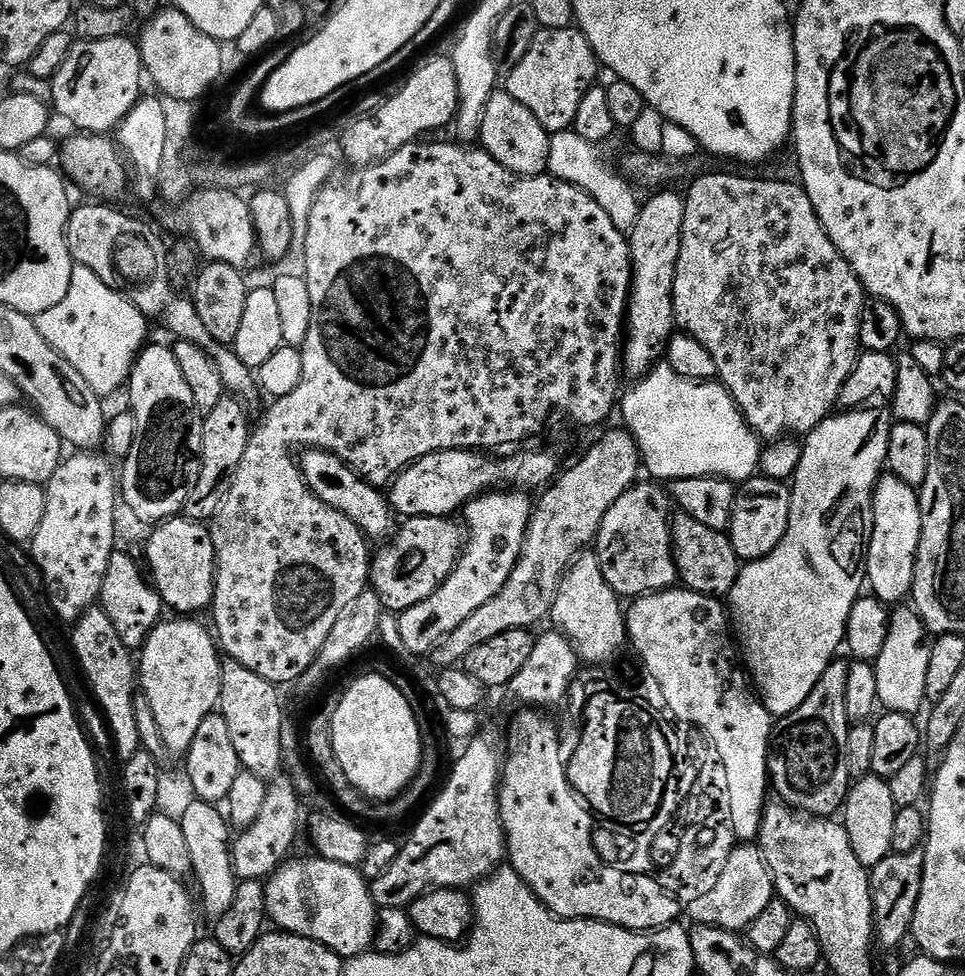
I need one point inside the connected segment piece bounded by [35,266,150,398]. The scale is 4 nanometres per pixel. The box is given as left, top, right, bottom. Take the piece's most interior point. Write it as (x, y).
(95, 328)

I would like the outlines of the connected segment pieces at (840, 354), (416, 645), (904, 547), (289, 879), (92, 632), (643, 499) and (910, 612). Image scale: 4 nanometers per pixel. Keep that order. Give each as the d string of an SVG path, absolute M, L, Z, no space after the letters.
M724 172L701 174L691 181L684 196L686 214L682 222L682 246L678 254L678 266L674 278L672 301L674 302L675 327L690 338L698 338L714 358L719 383L734 398L744 420L764 442L785 438L803 438L813 432L827 416L833 415L840 403L840 391L850 378L861 354L858 322L866 299L864 287L854 274L850 262L842 258L838 246L830 242L806 190L799 183L787 184L784 180L751 180L748 176L727 176Z
M493 490L464 505L462 524L466 529L466 543L463 545L460 559L456 561L456 569L450 573L442 587L430 594L430 598L426 598L426 602L418 602L418 606L410 606L410 610L399 613L398 630L402 630L402 646L405 653L413 652L416 656L427 657L450 633L458 630L458 626L462 626L462 622L466 622L466 618L470 618L470 614L474 614L478 606L486 606L486 602L490 602L490 598L497 596L506 586L522 554L528 524L532 520L534 500L528 496L531 495L524 490Z
M881 475L872 499L872 536L868 539L866 584L871 595L889 606L900 606L912 595L918 542L922 538L920 494L902 478Z
M297 858L289 859L287 862L280 865L271 876L268 877L264 884L265 890L265 906L267 908L267 919L276 923L273 924L277 929L290 932L293 936L305 936L314 942L318 942L322 946L326 946L330 950L334 950L342 958L351 958L354 956L362 956L365 952L373 947L376 938L376 913L378 911L374 898L372 897L372 889L369 881L364 879L364 876L357 866L342 866L342 862L330 862L319 858L311 858L312 860L296 860Z
M99 606L91 608L85 616L77 620L71 632L72 648L80 659L78 667L108 722L115 755L120 755L121 761L134 758L134 754L142 748L138 738L138 722L134 718L134 698L138 694L137 661L133 653L126 646L122 646L122 638L118 638L110 618L106 618L103 608Z
M635 483L614 502L602 519L594 541L602 574L621 598L639 598L649 596L651 592L664 592L678 580L672 553L672 497L659 483L647 483Z
M897 607L888 621L888 633L882 646L882 654L878 654L874 661L878 678L878 698L887 711L916 714L920 707L925 707L926 669L930 662L931 649L930 633L920 621L920 615L911 607Z

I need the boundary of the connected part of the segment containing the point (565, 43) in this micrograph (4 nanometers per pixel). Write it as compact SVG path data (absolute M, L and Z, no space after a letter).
M579 27L562 30L546 28L540 31L538 38L534 38L534 46L530 46L526 58L522 58L522 62L507 73L506 91L518 98L518 102L522 102L522 106L526 106L526 110L542 122L549 134L567 132L575 125L578 105L597 83L596 75L599 72L602 72L601 65Z

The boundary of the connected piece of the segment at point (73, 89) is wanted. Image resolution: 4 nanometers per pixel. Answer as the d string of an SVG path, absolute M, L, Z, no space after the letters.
M119 36L118 38L106 38L102 42L90 42L89 40L80 40L79 42L73 43L72 49L70 50L70 58L66 58L66 63L63 64L62 70L58 70L58 74L51 80L52 85L52 103L51 107L60 116L65 116L70 123L73 124L73 129L79 130L84 134L108 134L113 130L118 129L120 124L126 118L132 110L134 110L137 103L139 103L142 97L142 91L140 87L146 84L146 73L144 71L144 63L140 57L140 46L135 39L129 38L128 36Z

